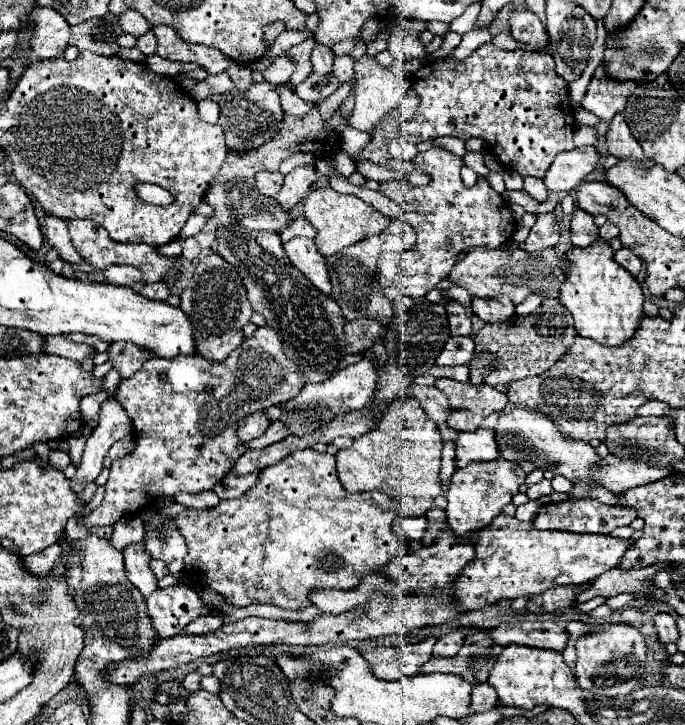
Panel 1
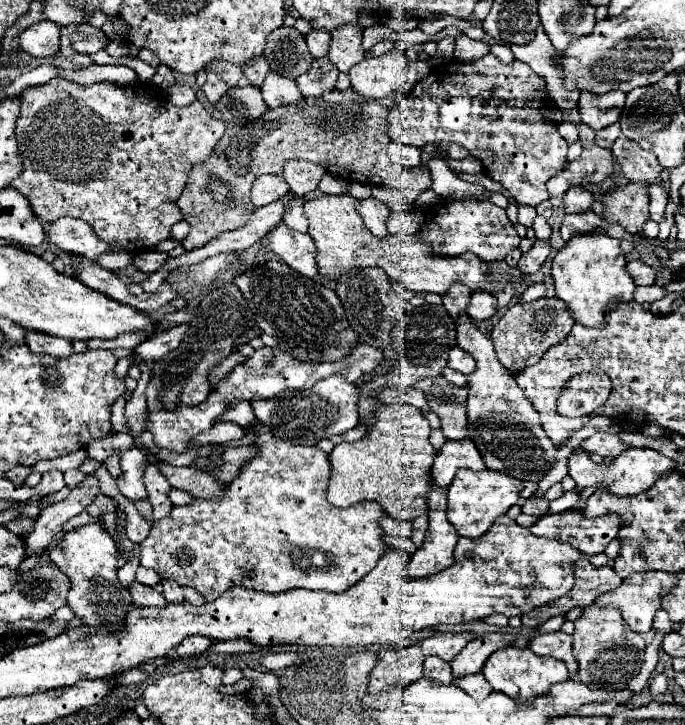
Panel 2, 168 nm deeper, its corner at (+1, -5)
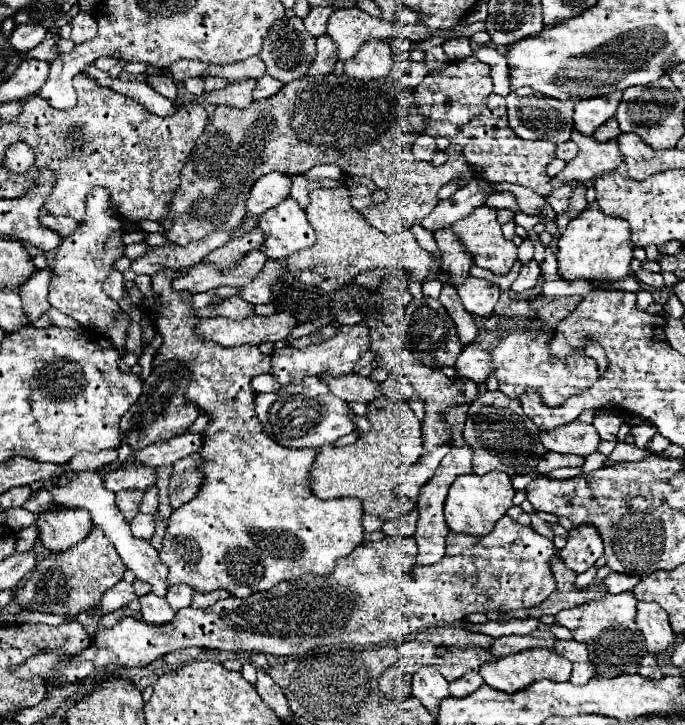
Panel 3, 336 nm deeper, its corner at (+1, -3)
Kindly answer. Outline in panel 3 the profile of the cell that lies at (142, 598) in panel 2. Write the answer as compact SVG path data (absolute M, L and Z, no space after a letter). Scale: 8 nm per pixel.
M146 594L140 598L140 612L144 616L144 622L148 622L150 626L162 626L166 622L172 622L174 620L174 612L172 608L168 606L166 598L160 598L160 596L154 596L154 594Z

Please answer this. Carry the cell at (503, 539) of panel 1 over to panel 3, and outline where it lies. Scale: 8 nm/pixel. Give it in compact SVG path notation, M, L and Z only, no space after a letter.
M510 516L500 518L496 530L483 537L450 532L446 536L446 554L436 564L416 564L416 554L418 548L412 536L386 536L380 542L366 542L362 546L356 546L350 556L338 558L332 574L304 574L298 580L280 582L276 588L256 592L248 598L230 596L226 600L218 600L216 604L204 610L184 608L176 614L176 622L172 622L172 626L148 626L146 622L140 622L136 618L122 618L116 626L98 630L92 638L92 646L88 646L76 656L60 658L58 654L40 652L36 654L36 658L30 658L24 666L18 666L10 672L18 678L58 678L58 686L64 686L76 684L84 680L88 674L112 666L148 666L158 656L166 656L168 652L190 646L216 648L228 652L262 652L272 656L300 656L306 650L340 642L376 646L398 642L402 640L402 636L418 634L418 630L424 626L452 624L472 612L510 612L514 608L532 608L538 606L544 598L548 598L548 594L552 594L552 588L556 588L552 582L552 570L548 566L550 558L556 554L552 540L540 536L532 528L518 524Z

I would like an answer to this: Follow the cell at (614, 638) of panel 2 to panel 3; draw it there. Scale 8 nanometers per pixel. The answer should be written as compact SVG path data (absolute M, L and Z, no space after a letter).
M622 592L622 594L608 594L600 600L588 600L576 608L570 608L570 610L562 610L560 614L556 614L556 622L564 628L568 628L574 636L576 642L586 642L588 646L588 654L592 658L592 662L596 662L596 668L598 668L598 676L604 676L604 678L614 678L614 676L620 676L620 674L634 674L638 670L638 664L642 660L642 656L646 654L646 642L644 642L644 636L640 634L640 630L636 628L636 598L632 592Z

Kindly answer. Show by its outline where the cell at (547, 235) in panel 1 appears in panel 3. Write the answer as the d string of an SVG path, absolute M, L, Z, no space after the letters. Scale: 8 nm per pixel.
M530 260L528 264L524 264L524 266L522 266L522 270L520 270L518 278L512 282L512 290L520 294L520 292L524 292L524 290L534 288L534 284L536 284L538 276L540 276L540 266L538 266L534 260Z

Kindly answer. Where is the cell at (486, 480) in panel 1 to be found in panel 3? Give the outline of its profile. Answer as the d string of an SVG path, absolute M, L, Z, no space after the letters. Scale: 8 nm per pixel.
M492 470L484 476L468 474L468 476L458 476L446 496L444 502L444 516L446 524L454 532L470 534L470 536L484 536L490 534L496 522L506 514L506 510L512 506L514 498L514 488L512 488L512 478L500 470Z

